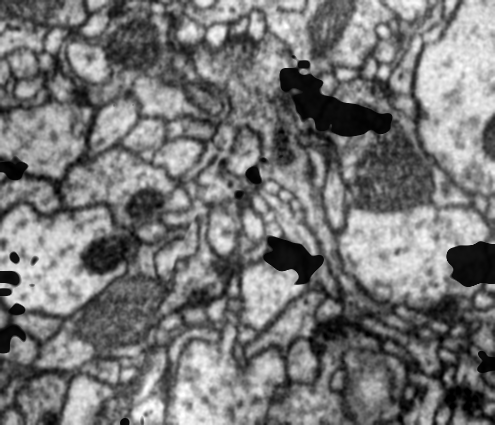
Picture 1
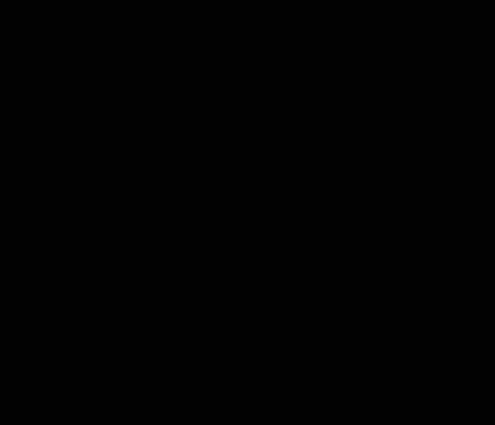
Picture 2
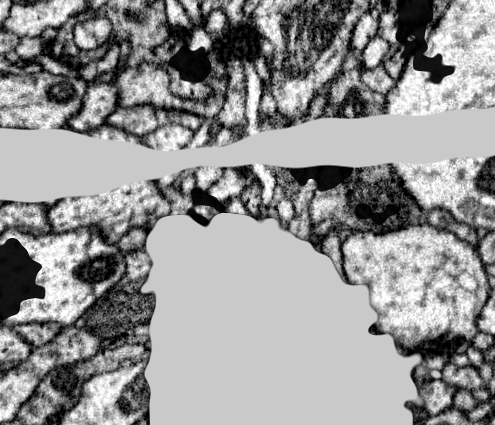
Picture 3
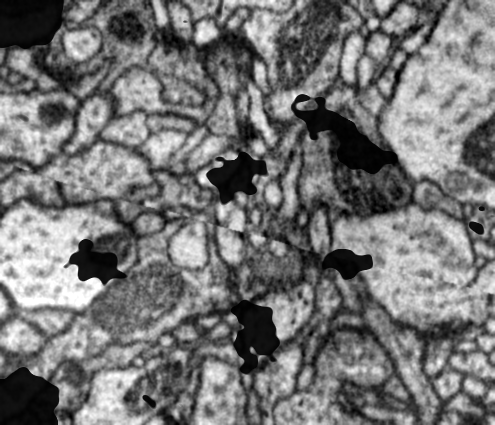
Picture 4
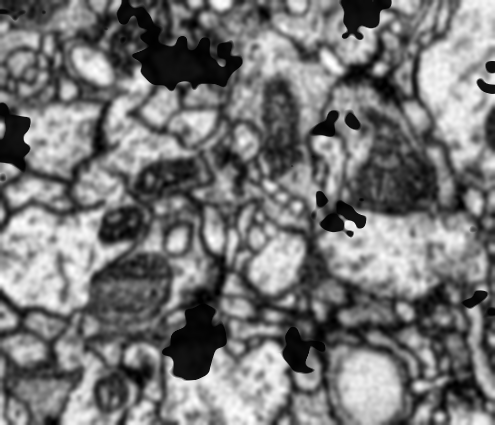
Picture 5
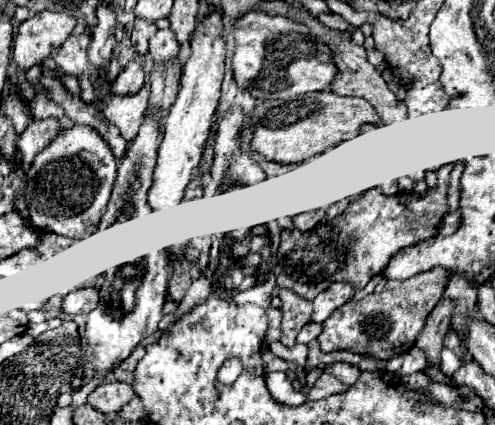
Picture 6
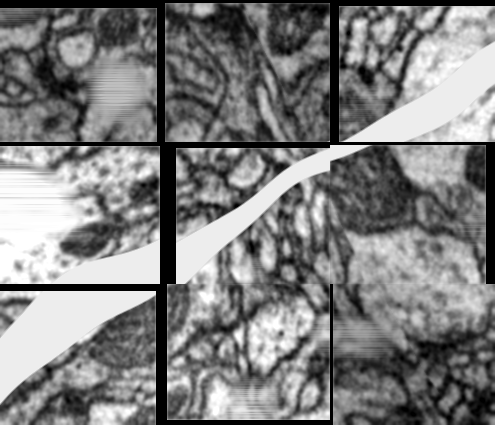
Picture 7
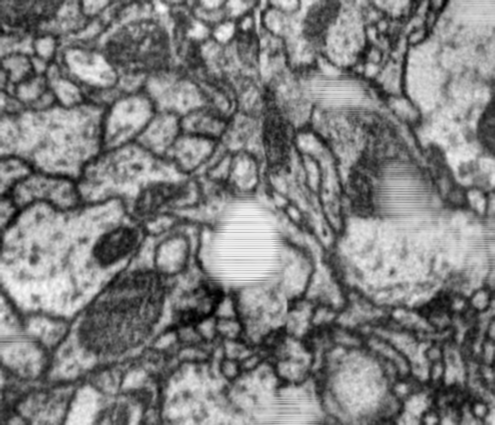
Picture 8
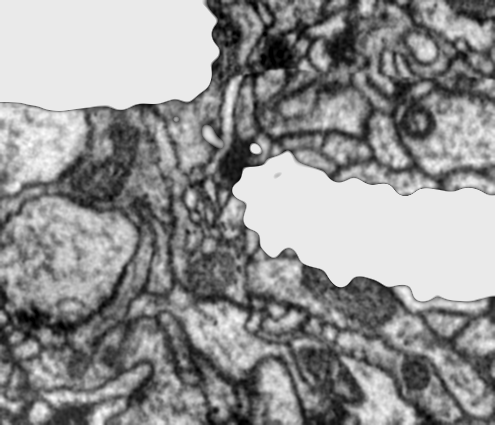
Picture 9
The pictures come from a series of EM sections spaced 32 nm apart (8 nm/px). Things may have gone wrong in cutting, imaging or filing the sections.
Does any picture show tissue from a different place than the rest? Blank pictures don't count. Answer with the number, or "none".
6

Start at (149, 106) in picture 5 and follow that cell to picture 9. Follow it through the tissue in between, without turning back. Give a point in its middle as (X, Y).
(346, 153)

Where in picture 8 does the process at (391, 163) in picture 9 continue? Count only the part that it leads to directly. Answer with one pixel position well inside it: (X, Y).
(122, 124)

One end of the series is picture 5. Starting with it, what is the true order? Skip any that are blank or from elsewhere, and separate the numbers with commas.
5, 8, 1, 7, 4, 3, 9

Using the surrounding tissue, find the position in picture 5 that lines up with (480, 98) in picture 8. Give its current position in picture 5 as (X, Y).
(489, 99)

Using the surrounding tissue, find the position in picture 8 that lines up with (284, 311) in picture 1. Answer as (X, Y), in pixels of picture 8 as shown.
(280, 335)

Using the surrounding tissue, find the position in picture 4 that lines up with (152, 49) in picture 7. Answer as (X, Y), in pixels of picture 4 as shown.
(159, 62)

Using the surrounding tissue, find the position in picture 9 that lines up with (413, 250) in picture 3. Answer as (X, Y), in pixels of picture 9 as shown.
(62, 225)

